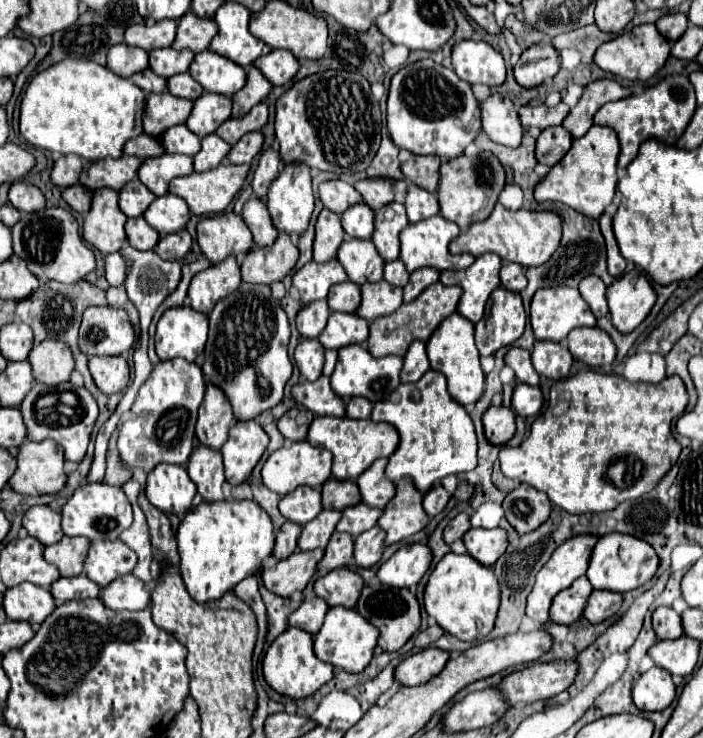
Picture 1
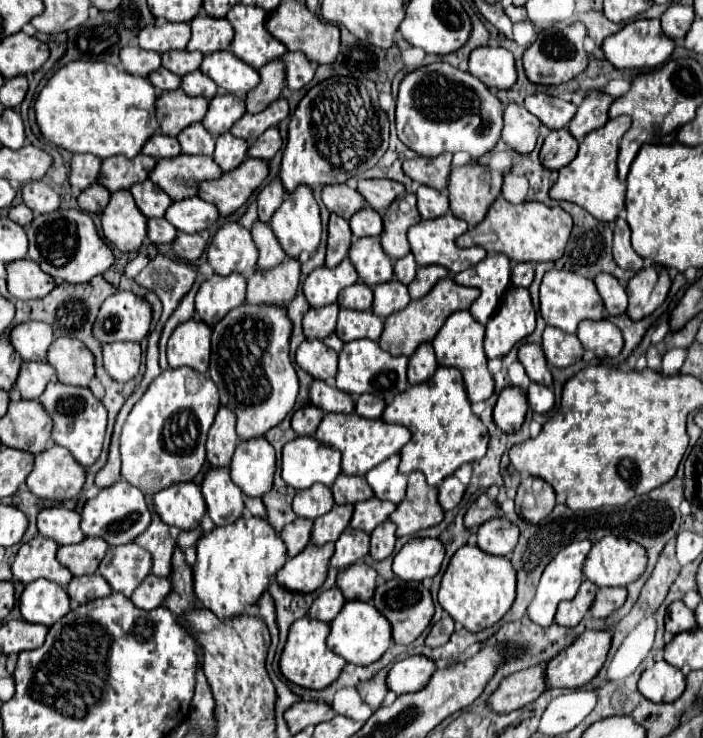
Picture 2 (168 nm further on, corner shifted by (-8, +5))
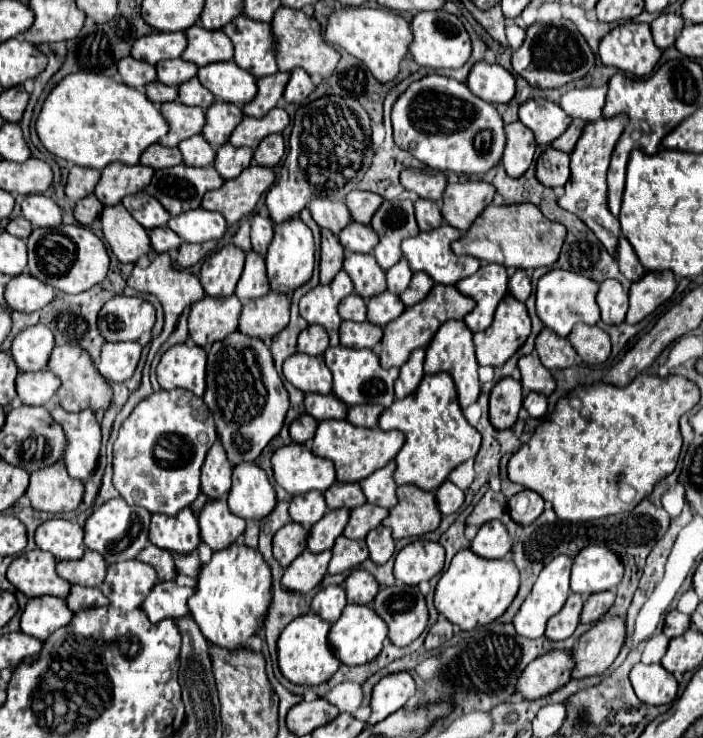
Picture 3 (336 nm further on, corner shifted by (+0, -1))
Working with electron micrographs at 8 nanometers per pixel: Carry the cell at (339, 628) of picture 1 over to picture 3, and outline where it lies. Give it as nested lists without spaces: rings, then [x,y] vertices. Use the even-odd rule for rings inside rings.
[[[347,605],[339,621],[331,625],[329,645],[343,665],[365,665],[365,663],[371,663],[381,653],[385,637],[387,637],[387,625],[383,623],[381,617],[377,617],[377,613],[371,607]]]

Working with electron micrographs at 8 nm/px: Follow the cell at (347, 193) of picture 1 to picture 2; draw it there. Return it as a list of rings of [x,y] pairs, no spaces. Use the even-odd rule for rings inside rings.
[[[325,185],[321,201],[331,213],[337,213],[347,221],[351,219],[351,215],[355,215],[359,209],[365,207],[365,201],[359,195],[359,191],[347,185]]]

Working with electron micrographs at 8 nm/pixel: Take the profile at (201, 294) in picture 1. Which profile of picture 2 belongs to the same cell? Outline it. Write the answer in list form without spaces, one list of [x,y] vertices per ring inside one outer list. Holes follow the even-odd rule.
[[[213,275],[205,281],[195,295],[195,311],[203,323],[215,327],[227,311],[243,305],[245,301],[245,277],[243,275]]]

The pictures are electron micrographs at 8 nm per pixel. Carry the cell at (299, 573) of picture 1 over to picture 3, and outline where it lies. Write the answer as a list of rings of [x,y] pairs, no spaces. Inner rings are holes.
[[[305,549],[283,573],[281,585],[287,591],[295,593],[309,593],[315,589],[323,575],[327,573],[327,563],[331,559],[331,551],[321,551],[321,553],[311,553]]]

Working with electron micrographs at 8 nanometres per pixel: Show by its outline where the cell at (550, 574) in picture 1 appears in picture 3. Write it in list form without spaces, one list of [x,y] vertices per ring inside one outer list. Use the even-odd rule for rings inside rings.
[[[559,555],[555,557],[537,577],[531,593],[527,595],[525,603],[521,605],[519,613],[515,615],[513,619],[513,625],[515,625],[515,631],[523,637],[529,637],[529,639],[537,639],[537,637],[543,637],[545,633],[545,625],[549,621],[549,617],[553,617],[555,613],[559,613],[569,597],[569,575],[571,575],[571,565],[573,565],[573,559],[569,555]]]

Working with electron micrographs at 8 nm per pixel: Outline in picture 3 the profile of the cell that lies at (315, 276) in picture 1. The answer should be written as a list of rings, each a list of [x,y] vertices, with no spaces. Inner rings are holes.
[[[339,271],[329,285],[317,285],[301,297],[301,303],[299,303],[301,317],[307,319],[311,325],[313,323],[323,325],[329,333],[331,347],[339,345],[337,331],[339,331],[341,317],[337,313],[337,305],[343,297],[351,293],[353,293],[353,283],[349,275],[345,271]]]

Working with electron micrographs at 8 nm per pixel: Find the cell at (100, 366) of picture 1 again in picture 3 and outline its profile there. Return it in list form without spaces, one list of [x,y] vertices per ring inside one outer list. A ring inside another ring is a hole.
[[[105,343],[99,357],[99,373],[111,381],[121,383],[127,381],[141,357],[141,345],[139,343]]]

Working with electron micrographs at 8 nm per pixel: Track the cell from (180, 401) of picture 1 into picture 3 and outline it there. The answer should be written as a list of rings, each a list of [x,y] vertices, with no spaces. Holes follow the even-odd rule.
[[[187,389],[155,391],[131,411],[119,429],[113,445],[113,485],[131,505],[175,515],[195,501],[201,489],[199,469],[215,439],[215,423],[201,397]]]

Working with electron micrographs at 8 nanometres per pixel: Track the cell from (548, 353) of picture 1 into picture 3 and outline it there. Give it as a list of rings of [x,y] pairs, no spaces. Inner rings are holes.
[[[543,329],[535,339],[535,351],[541,359],[541,363],[553,371],[553,369],[567,369],[575,363],[577,353],[571,347],[569,339],[559,337],[551,329]]]

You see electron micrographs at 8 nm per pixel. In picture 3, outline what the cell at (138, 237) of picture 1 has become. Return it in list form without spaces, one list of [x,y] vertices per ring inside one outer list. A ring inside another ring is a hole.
[[[157,227],[149,233],[149,239],[151,239],[151,247],[157,251],[157,253],[167,253],[167,251],[173,251],[181,245],[181,239],[177,233],[173,233],[169,227]]]

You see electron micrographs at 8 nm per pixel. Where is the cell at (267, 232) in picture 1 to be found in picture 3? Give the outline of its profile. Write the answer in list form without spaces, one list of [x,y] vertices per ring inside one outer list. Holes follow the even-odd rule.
[[[249,251],[243,275],[237,283],[235,295],[241,299],[241,303],[247,303],[249,299],[263,297],[267,291],[269,291],[269,279],[267,279],[267,269],[265,269],[263,255],[259,255],[255,251]]]

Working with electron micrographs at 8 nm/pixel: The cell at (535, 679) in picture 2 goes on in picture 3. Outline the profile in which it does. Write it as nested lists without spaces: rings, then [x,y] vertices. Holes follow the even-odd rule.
[[[551,651],[527,665],[515,685],[515,693],[527,701],[549,695],[571,679],[571,669],[573,659],[569,651]]]

